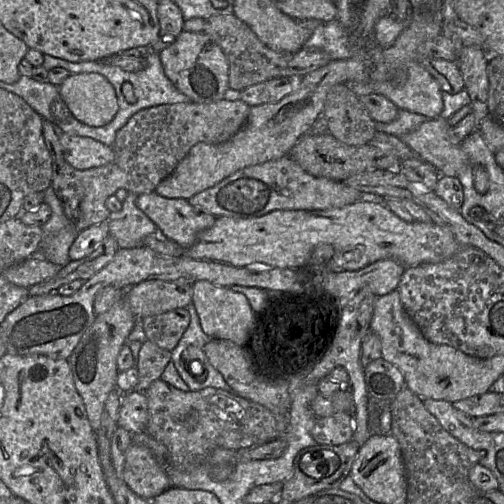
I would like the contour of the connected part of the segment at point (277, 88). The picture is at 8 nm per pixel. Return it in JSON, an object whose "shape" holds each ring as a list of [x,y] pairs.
{"shape":[[[278,77],[258,83],[240,91],[240,100],[250,107],[261,104],[275,103],[295,92],[302,77]]]}

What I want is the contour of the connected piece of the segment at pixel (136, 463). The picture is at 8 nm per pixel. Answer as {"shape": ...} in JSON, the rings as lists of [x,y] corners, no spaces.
{"shape":[[[134,443],[126,452],[123,479],[133,492],[148,501],[172,487],[164,466],[153,453]]]}

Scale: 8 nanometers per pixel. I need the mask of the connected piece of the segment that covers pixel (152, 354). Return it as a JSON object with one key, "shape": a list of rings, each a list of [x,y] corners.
{"shape":[[[150,340],[142,343],[136,363],[138,384],[133,391],[145,392],[159,379],[166,366],[171,362],[171,352],[160,348]]]}

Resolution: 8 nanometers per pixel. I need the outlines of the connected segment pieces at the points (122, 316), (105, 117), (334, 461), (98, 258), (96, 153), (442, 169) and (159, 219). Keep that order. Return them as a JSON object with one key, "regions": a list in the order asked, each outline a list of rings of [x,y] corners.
{"regions":[[[[122,298],[107,312],[97,315],[93,324],[84,333],[79,343],[67,359],[77,392],[85,405],[88,420],[95,434],[100,428],[102,414],[109,394],[117,389],[117,358],[121,348],[138,319],[127,301]]],[[[70,74],[59,85],[59,92],[73,116],[88,126],[104,126],[118,112],[115,89],[100,74]]],[[[350,440],[341,445],[316,444],[299,451],[294,458],[292,475],[282,484],[278,497],[291,502],[323,490],[338,488],[350,474],[360,447],[354,440]]],[[[108,234],[90,255],[80,260],[70,260],[53,277],[30,286],[28,288],[29,296],[40,296],[56,292],[62,285],[74,280],[87,281],[105,267],[119,249],[116,239]]],[[[63,133],[60,144],[65,160],[77,170],[105,166],[115,157],[112,147],[90,137]]],[[[439,117],[422,123],[400,138],[418,157],[433,165],[440,175],[457,177],[459,171],[468,164],[468,157],[460,145],[451,143],[451,128],[448,120]]],[[[156,192],[138,195],[136,205],[155,223],[160,234],[183,248],[188,248],[193,245],[197,235],[201,231],[212,227],[217,218],[201,207],[192,206],[185,199],[169,199],[157,195]]]]}

